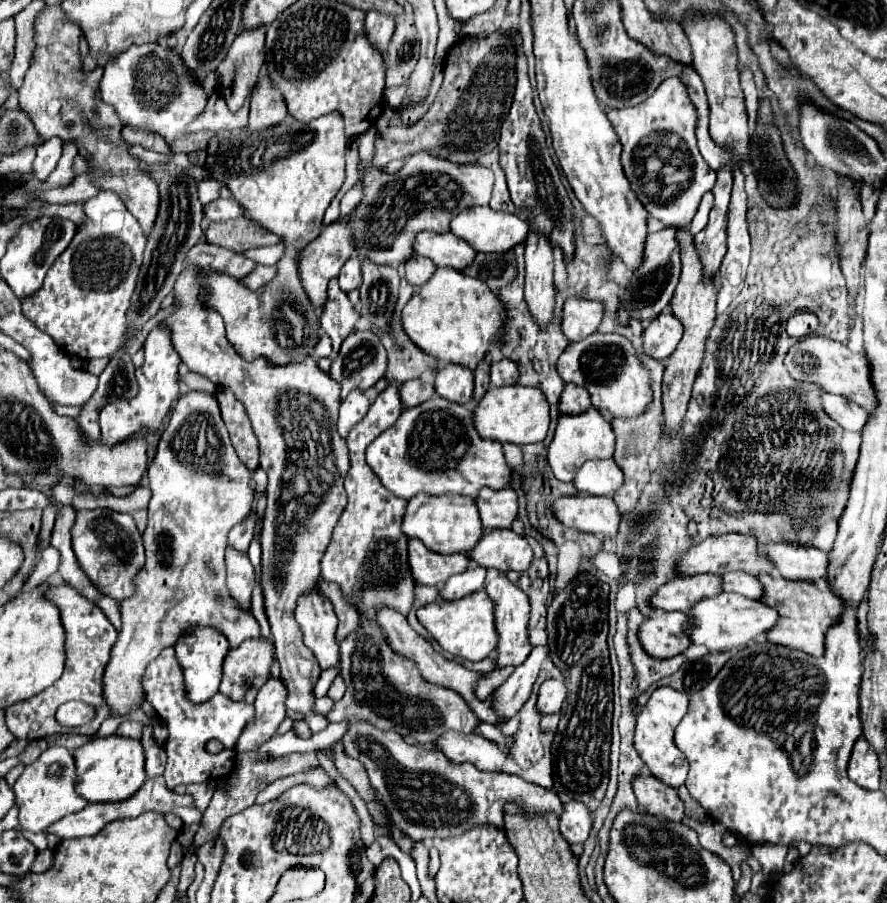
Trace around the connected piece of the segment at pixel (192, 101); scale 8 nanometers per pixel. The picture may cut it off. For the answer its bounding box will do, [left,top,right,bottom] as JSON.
[100,43,214,155]

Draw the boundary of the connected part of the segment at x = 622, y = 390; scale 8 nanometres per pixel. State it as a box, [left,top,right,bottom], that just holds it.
[558,333,650,417]

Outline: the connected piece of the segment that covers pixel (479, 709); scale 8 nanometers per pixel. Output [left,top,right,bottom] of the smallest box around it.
[378,607,502,725]

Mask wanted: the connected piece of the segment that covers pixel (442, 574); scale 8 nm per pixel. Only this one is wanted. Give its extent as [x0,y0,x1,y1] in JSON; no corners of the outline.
[408,539,470,587]

